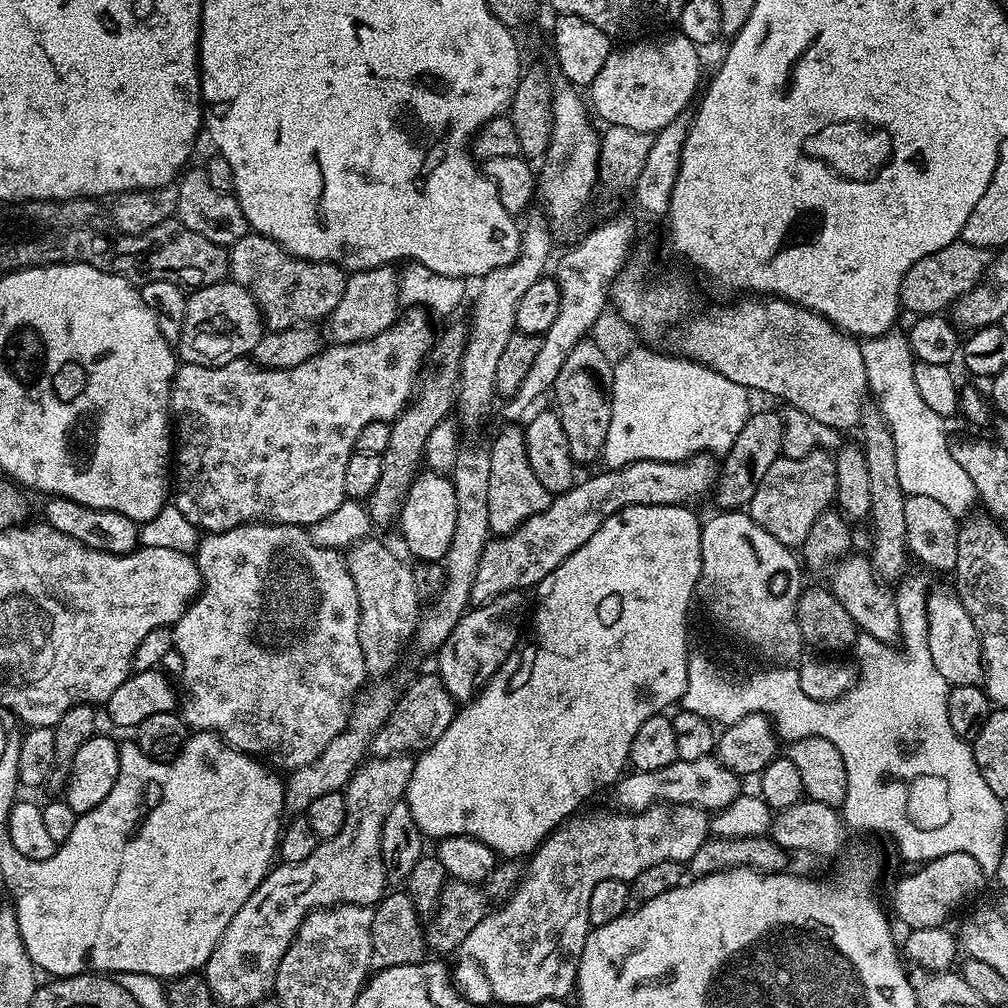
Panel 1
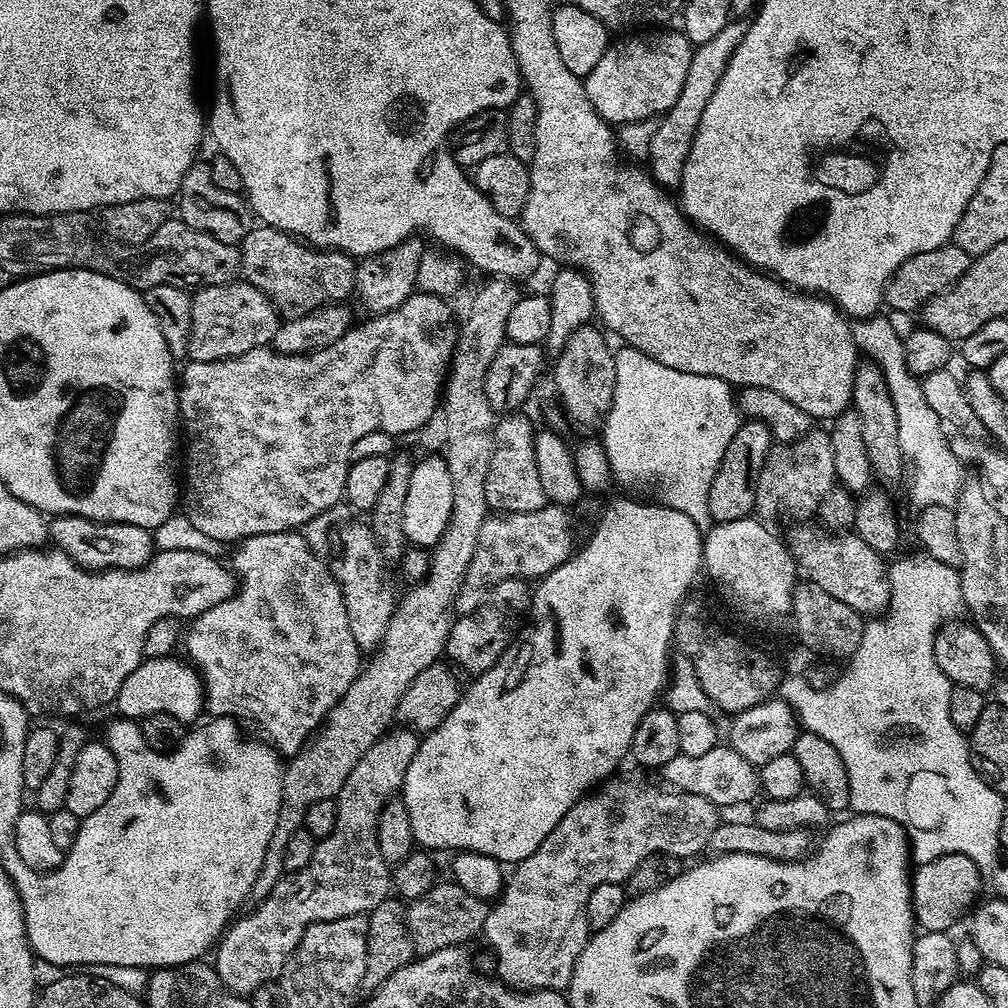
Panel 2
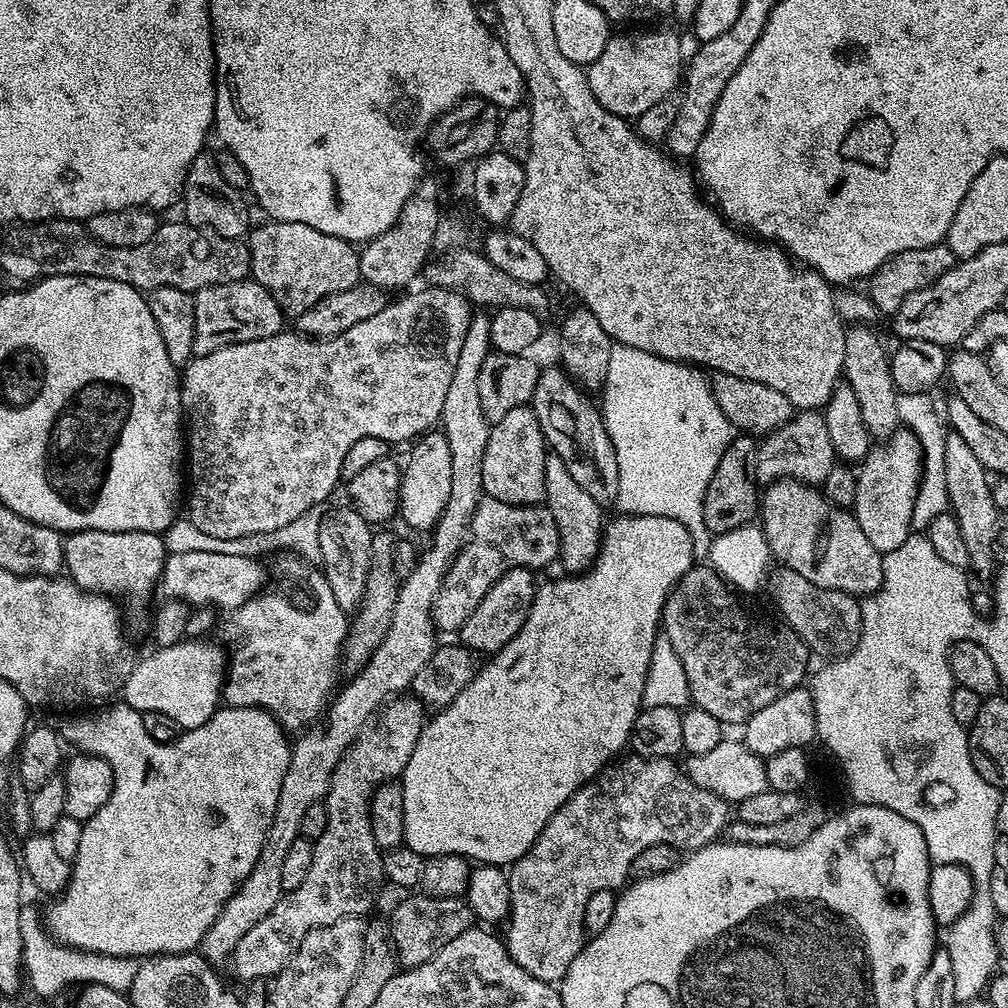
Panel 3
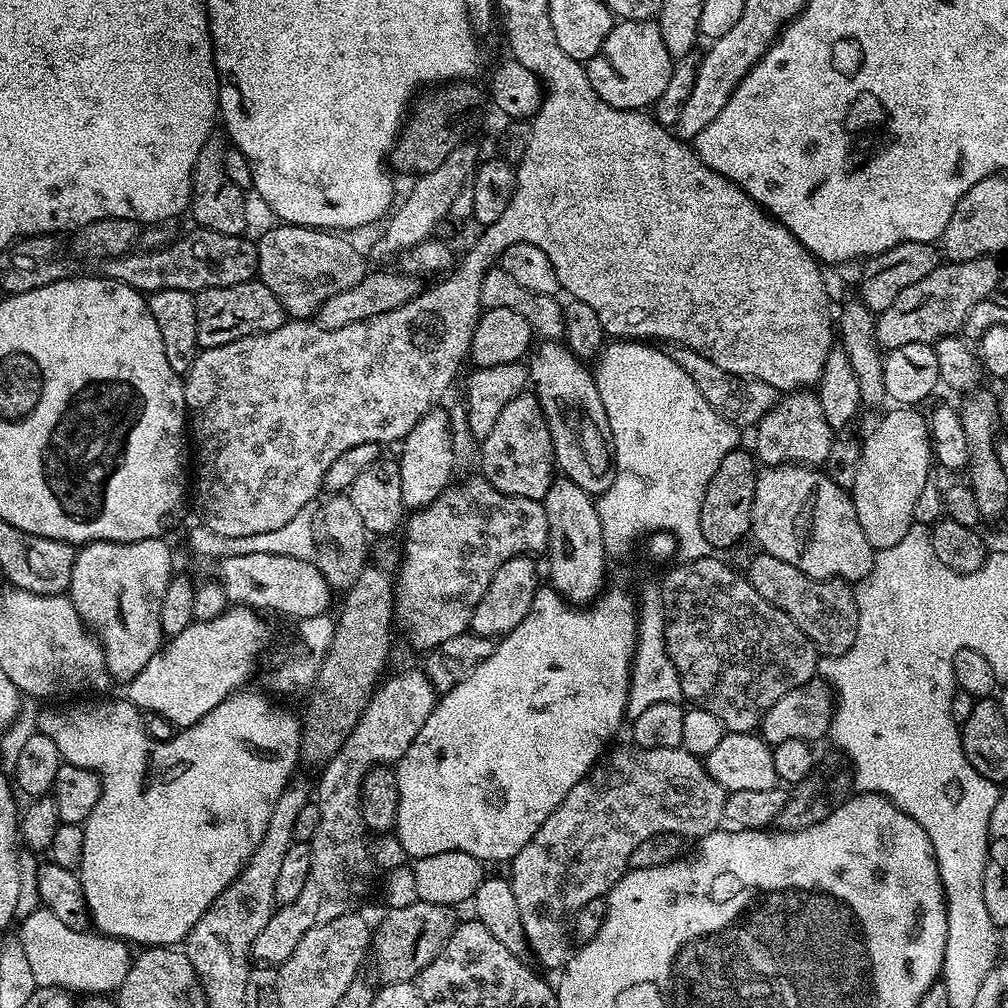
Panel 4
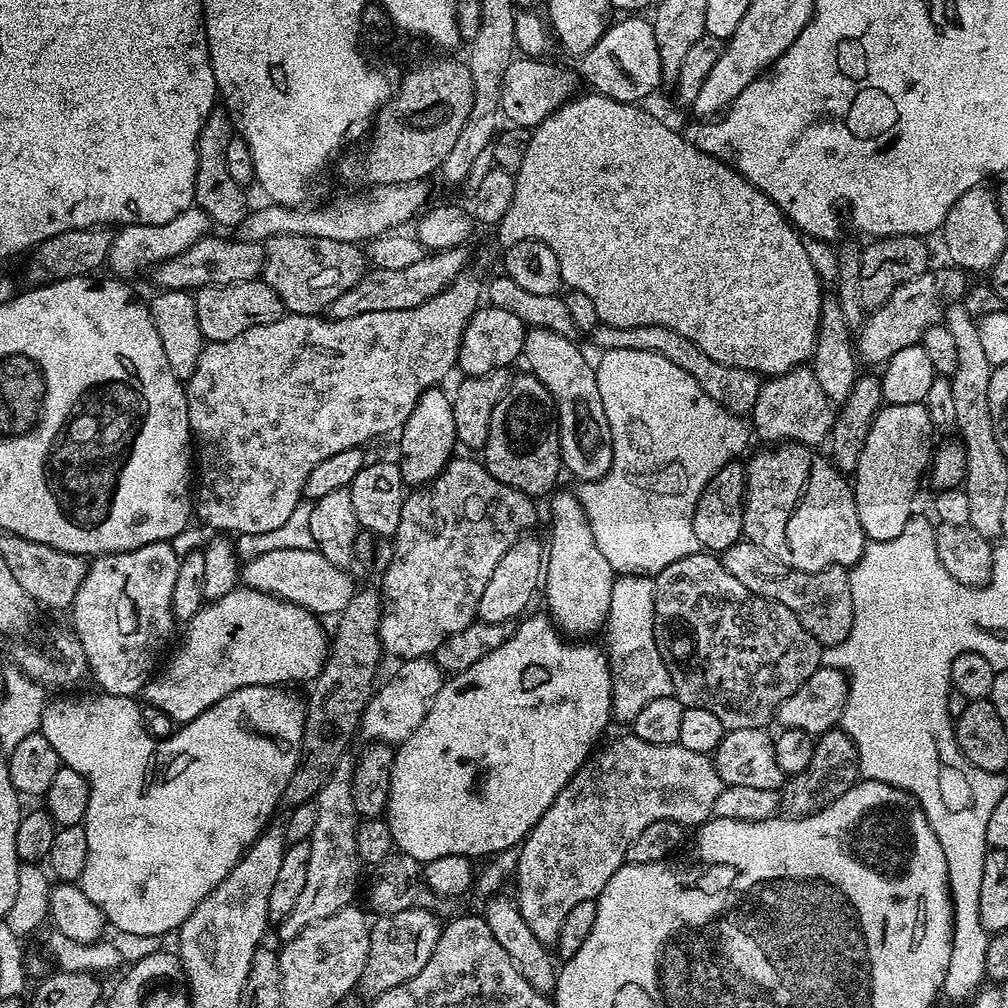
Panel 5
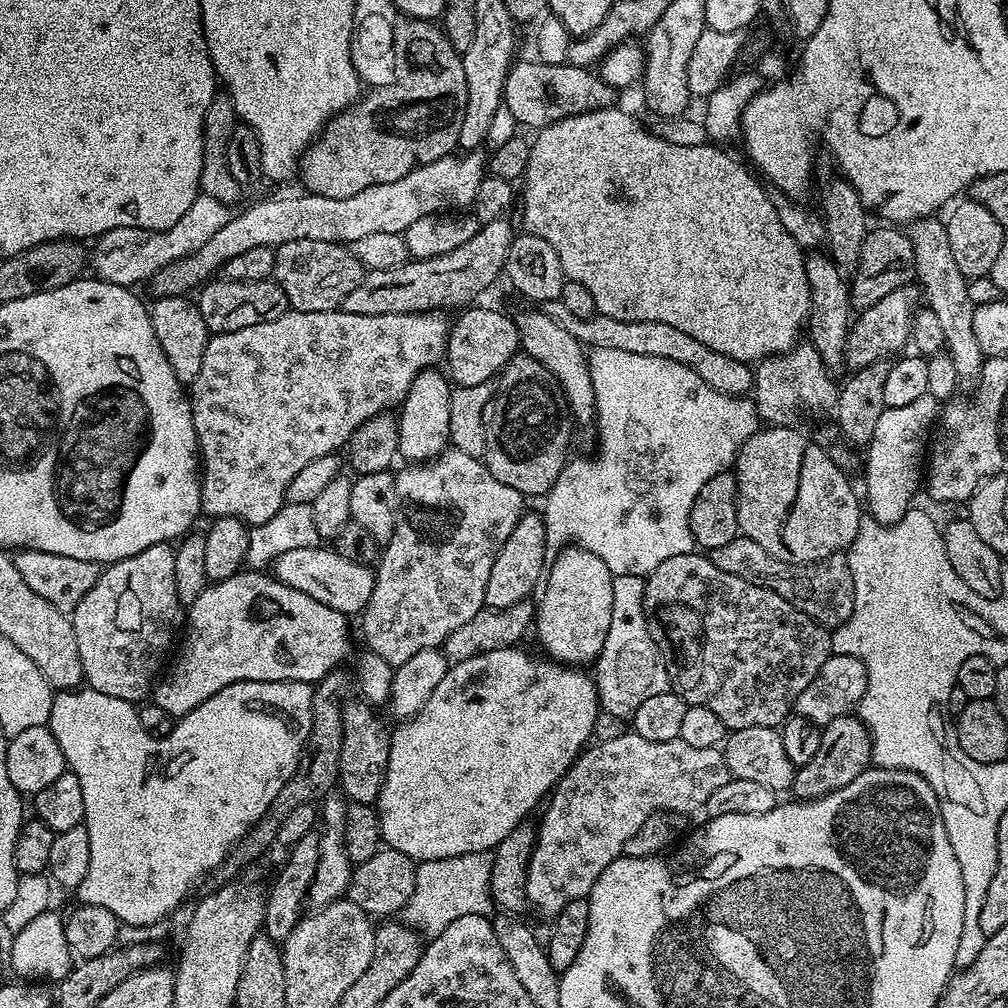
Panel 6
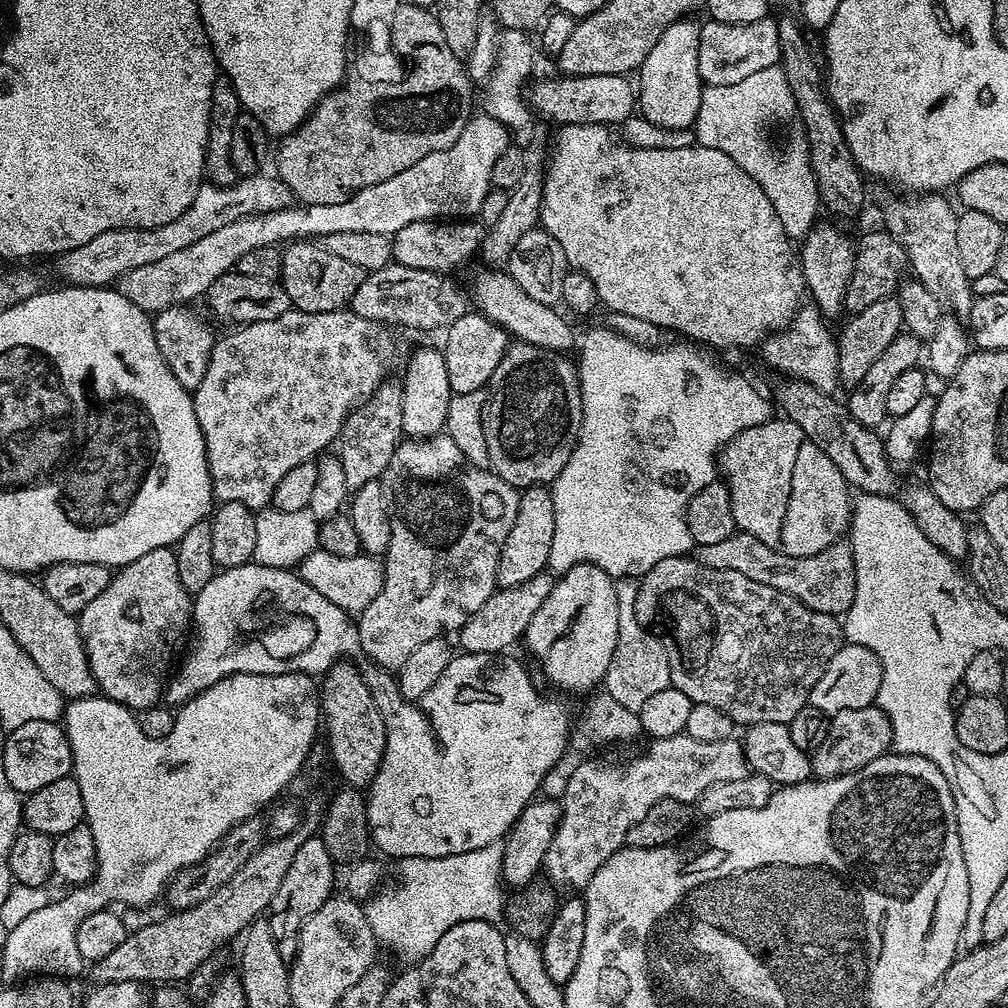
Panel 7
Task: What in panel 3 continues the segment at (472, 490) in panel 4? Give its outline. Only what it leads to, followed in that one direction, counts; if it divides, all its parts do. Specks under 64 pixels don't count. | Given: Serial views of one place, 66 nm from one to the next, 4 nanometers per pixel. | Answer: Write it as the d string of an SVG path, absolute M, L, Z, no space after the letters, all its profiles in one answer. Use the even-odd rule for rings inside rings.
M484 496L480 505L474 510L472 527L468 533L468 538L464 542L463 548L456 556L456 561L448 567L446 578L440 587L440 593L436 596L436 601L432 607L433 621L441 633L459 633L460 627L474 614L474 609L478 602L506 574L515 568L531 568L541 570L547 564L556 564L560 555L560 535L558 526L554 522L554 514L547 506L539 504L511 504L510 502L498 502L498 498Z

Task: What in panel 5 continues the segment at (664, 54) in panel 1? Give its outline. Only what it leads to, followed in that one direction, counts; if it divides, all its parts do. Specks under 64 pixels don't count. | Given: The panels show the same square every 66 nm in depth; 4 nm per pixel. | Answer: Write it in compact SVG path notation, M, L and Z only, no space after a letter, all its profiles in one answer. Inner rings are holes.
M628 14L615 22L609 23L608 29L598 38L598 42L586 53L579 57L580 72L584 75L584 80L589 85L591 91L599 92L601 96L617 100L623 104L640 104L644 99L662 84L664 75L662 74L662 58L658 58L658 42L654 42L654 30L651 19L640 14Z

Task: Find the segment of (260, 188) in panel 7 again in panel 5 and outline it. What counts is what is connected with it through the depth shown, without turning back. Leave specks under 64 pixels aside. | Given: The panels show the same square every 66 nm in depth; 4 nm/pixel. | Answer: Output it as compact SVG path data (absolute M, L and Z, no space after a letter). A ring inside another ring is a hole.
M195 206L182 210L178 218L170 218L165 224L125 224L112 237L112 245L108 251L106 268L113 277L129 278L140 271L151 270L157 264L166 262L166 258L174 258L182 254L182 250L190 250L194 242L209 235L210 221L207 214Z

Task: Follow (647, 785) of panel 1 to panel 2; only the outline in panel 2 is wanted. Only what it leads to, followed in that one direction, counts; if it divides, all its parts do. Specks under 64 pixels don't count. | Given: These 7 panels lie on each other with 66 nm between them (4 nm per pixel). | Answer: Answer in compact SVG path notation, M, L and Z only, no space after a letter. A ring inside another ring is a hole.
M718 746L707 754L701 754L699 758L681 755L670 758L662 770L662 776L663 783L675 791L698 794L698 798L706 798L721 809L728 808L731 804L744 804L752 795L760 792L757 769L730 746Z

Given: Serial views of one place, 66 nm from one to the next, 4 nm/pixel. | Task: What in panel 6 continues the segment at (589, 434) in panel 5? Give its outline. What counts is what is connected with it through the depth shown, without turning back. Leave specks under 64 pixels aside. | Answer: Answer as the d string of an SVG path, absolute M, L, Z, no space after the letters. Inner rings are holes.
M541 309L516 314L514 319L520 334L521 351L542 362L554 374L568 400L568 408L573 419L579 425L591 425L595 421L596 403L585 347Z

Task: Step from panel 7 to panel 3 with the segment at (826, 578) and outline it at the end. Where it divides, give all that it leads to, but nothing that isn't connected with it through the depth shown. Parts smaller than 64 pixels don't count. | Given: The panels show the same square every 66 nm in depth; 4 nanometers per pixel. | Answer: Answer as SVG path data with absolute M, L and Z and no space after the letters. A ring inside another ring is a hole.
M785 566L777 567L771 573L770 588L771 584L772 600L784 615L783 623L795 630L813 657L825 656L823 659L831 662L856 649L862 634L861 601L857 597L836 588L816 586Z

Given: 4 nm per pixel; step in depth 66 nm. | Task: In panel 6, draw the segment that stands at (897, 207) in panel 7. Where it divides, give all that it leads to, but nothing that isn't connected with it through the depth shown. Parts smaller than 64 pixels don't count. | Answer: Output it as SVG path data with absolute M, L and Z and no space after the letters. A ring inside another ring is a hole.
M925 218L911 221L910 235L914 246L914 262L916 263L916 280L922 289L923 299L942 325L946 354L954 362L957 381L964 380L969 386L975 385L980 378L985 356L978 346L978 338L974 338L974 305L967 293L969 281L958 270L958 262L954 262L954 254L950 252L950 238L946 238L945 221L940 218Z

